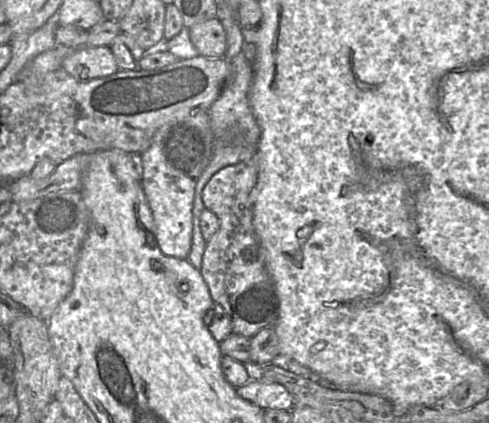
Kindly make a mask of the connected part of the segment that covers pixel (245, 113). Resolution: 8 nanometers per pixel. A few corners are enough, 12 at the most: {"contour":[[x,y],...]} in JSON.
{"contour":[[240,52],[209,110],[213,154],[199,176],[187,260],[205,250],[202,191],[222,168],[255,156],[260,127],[250,106],[253,67]]}

